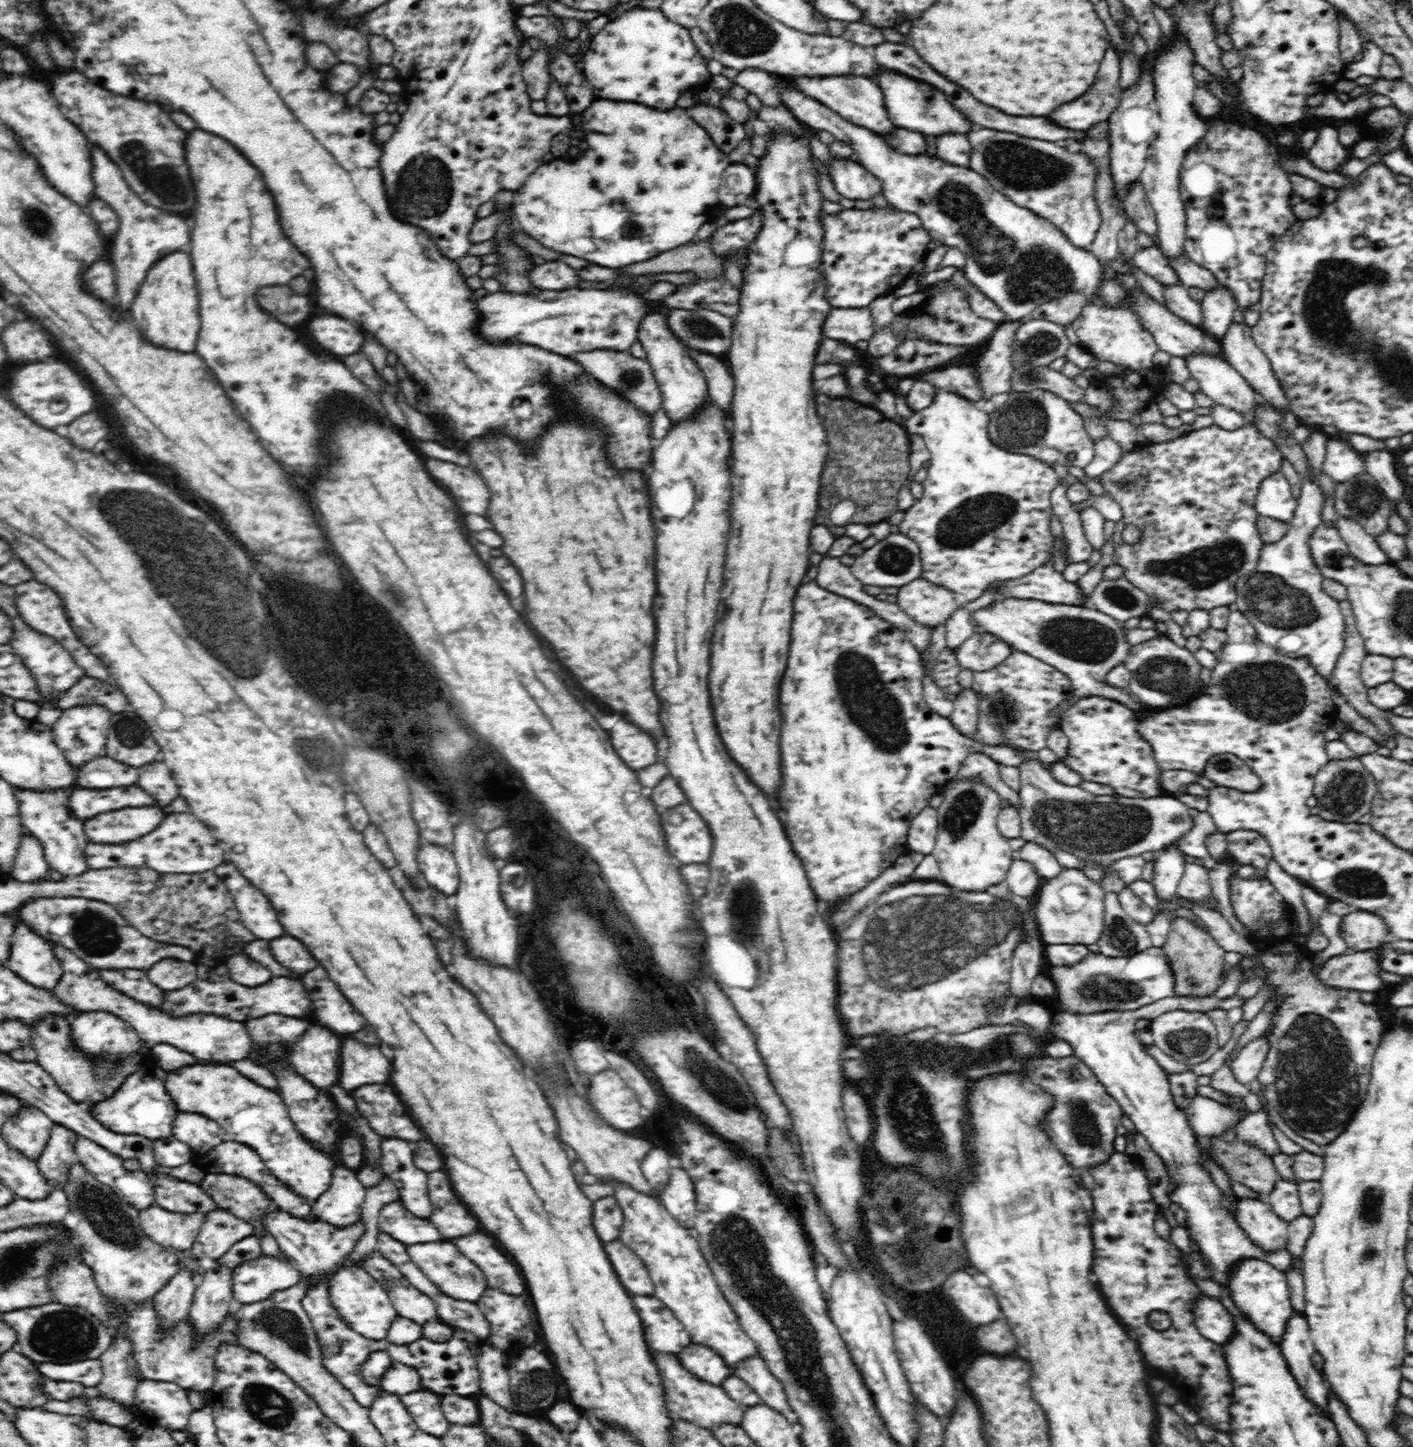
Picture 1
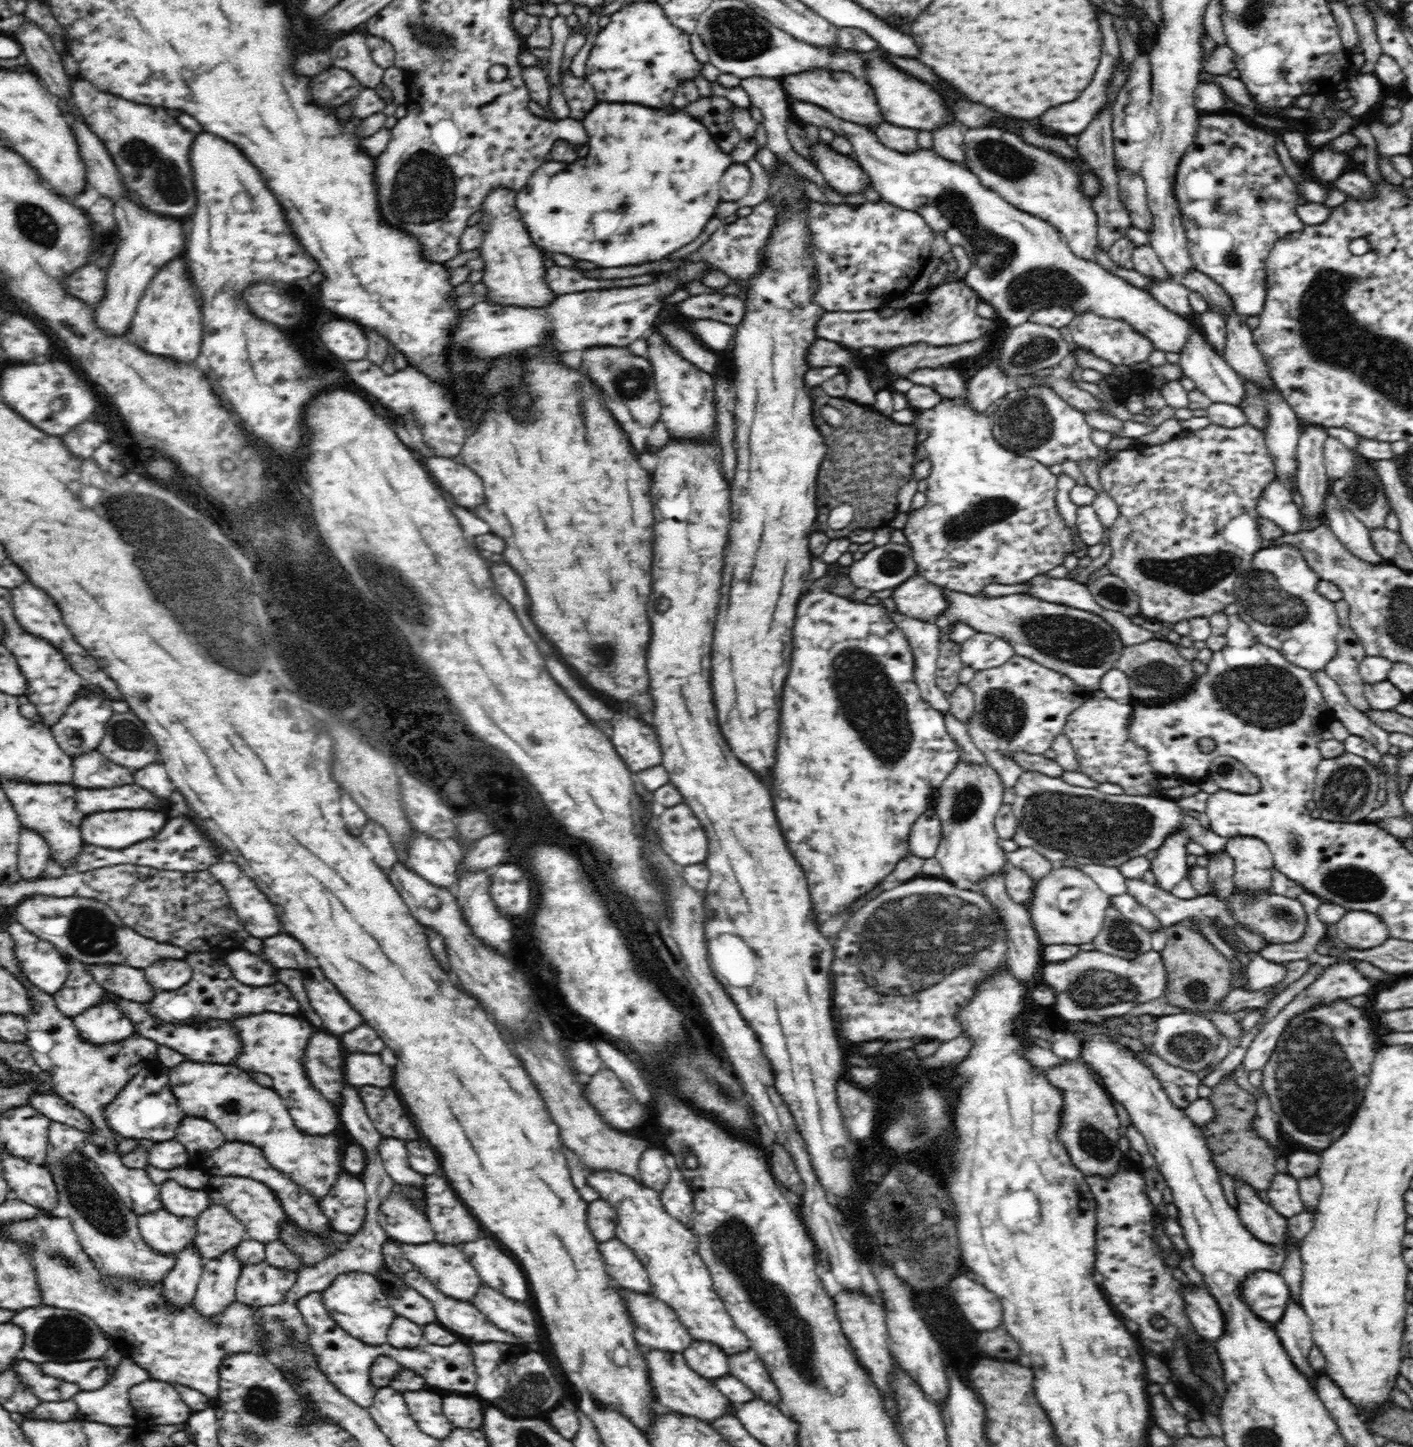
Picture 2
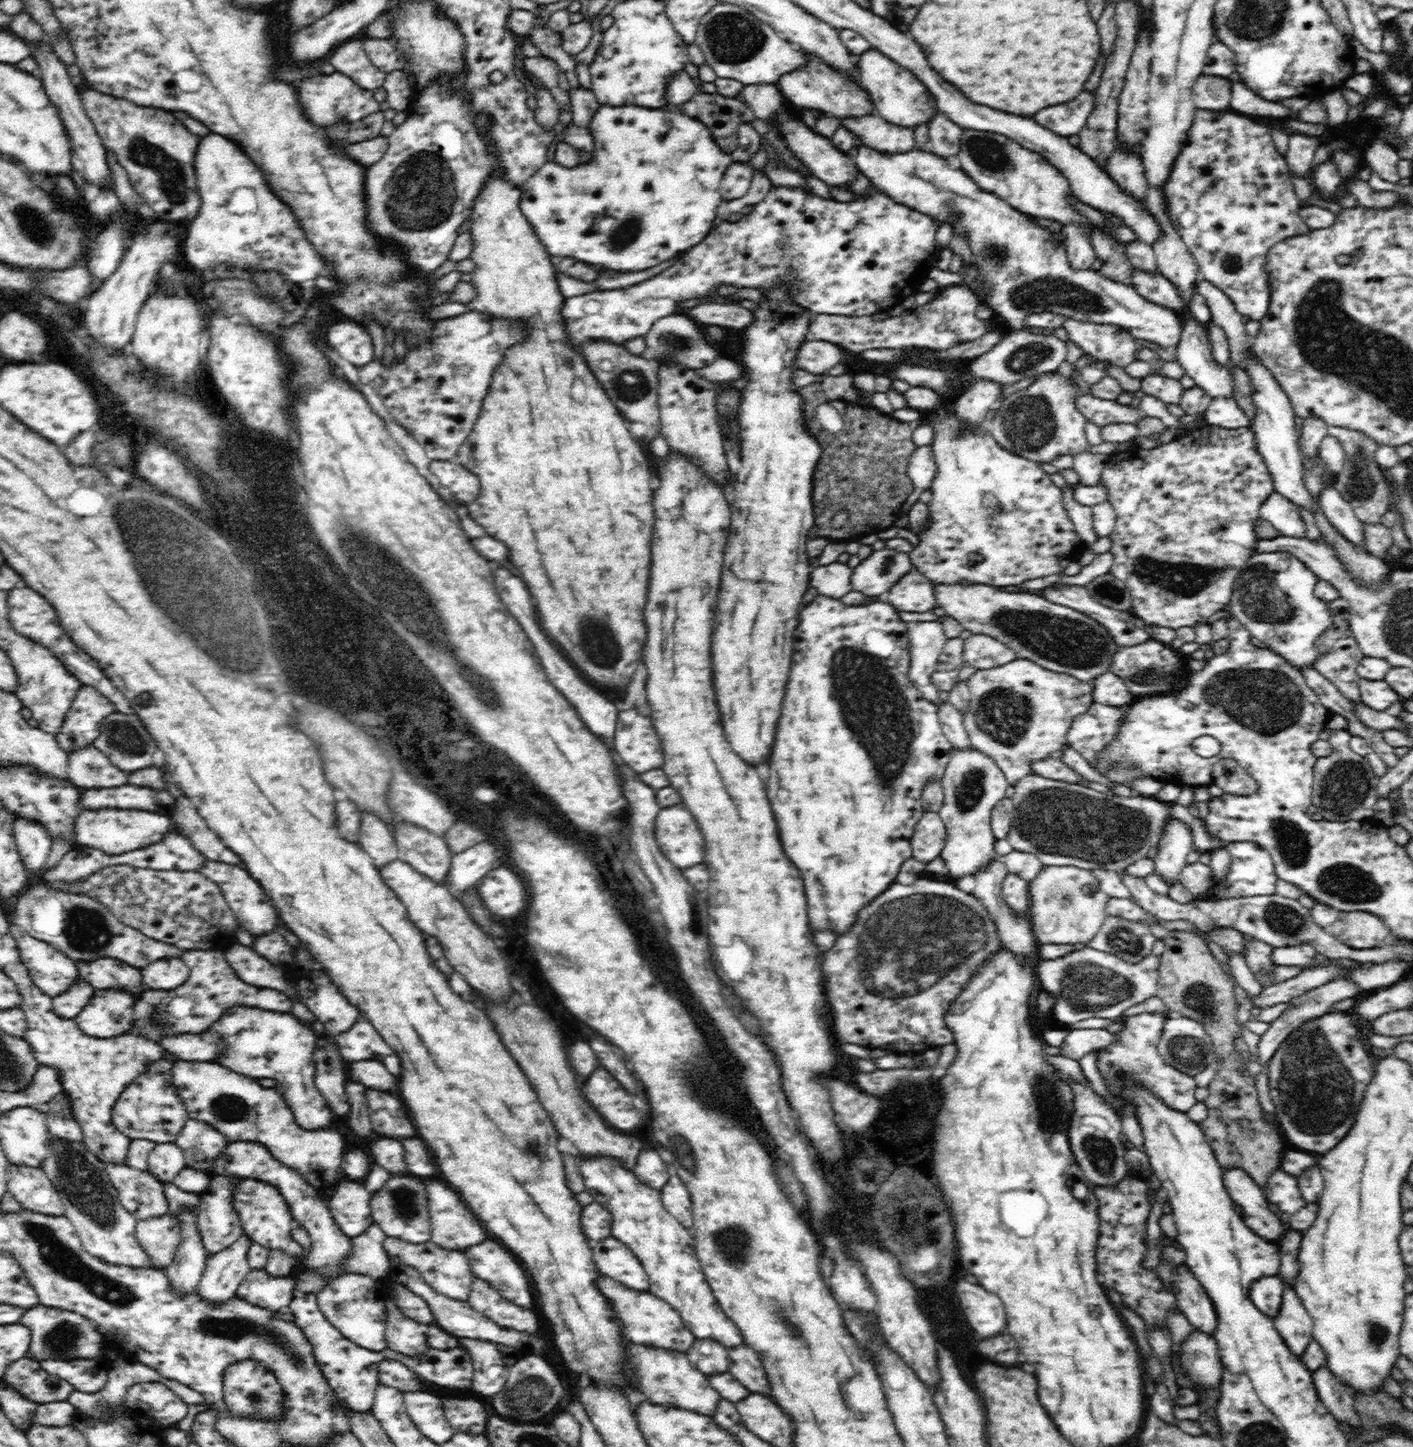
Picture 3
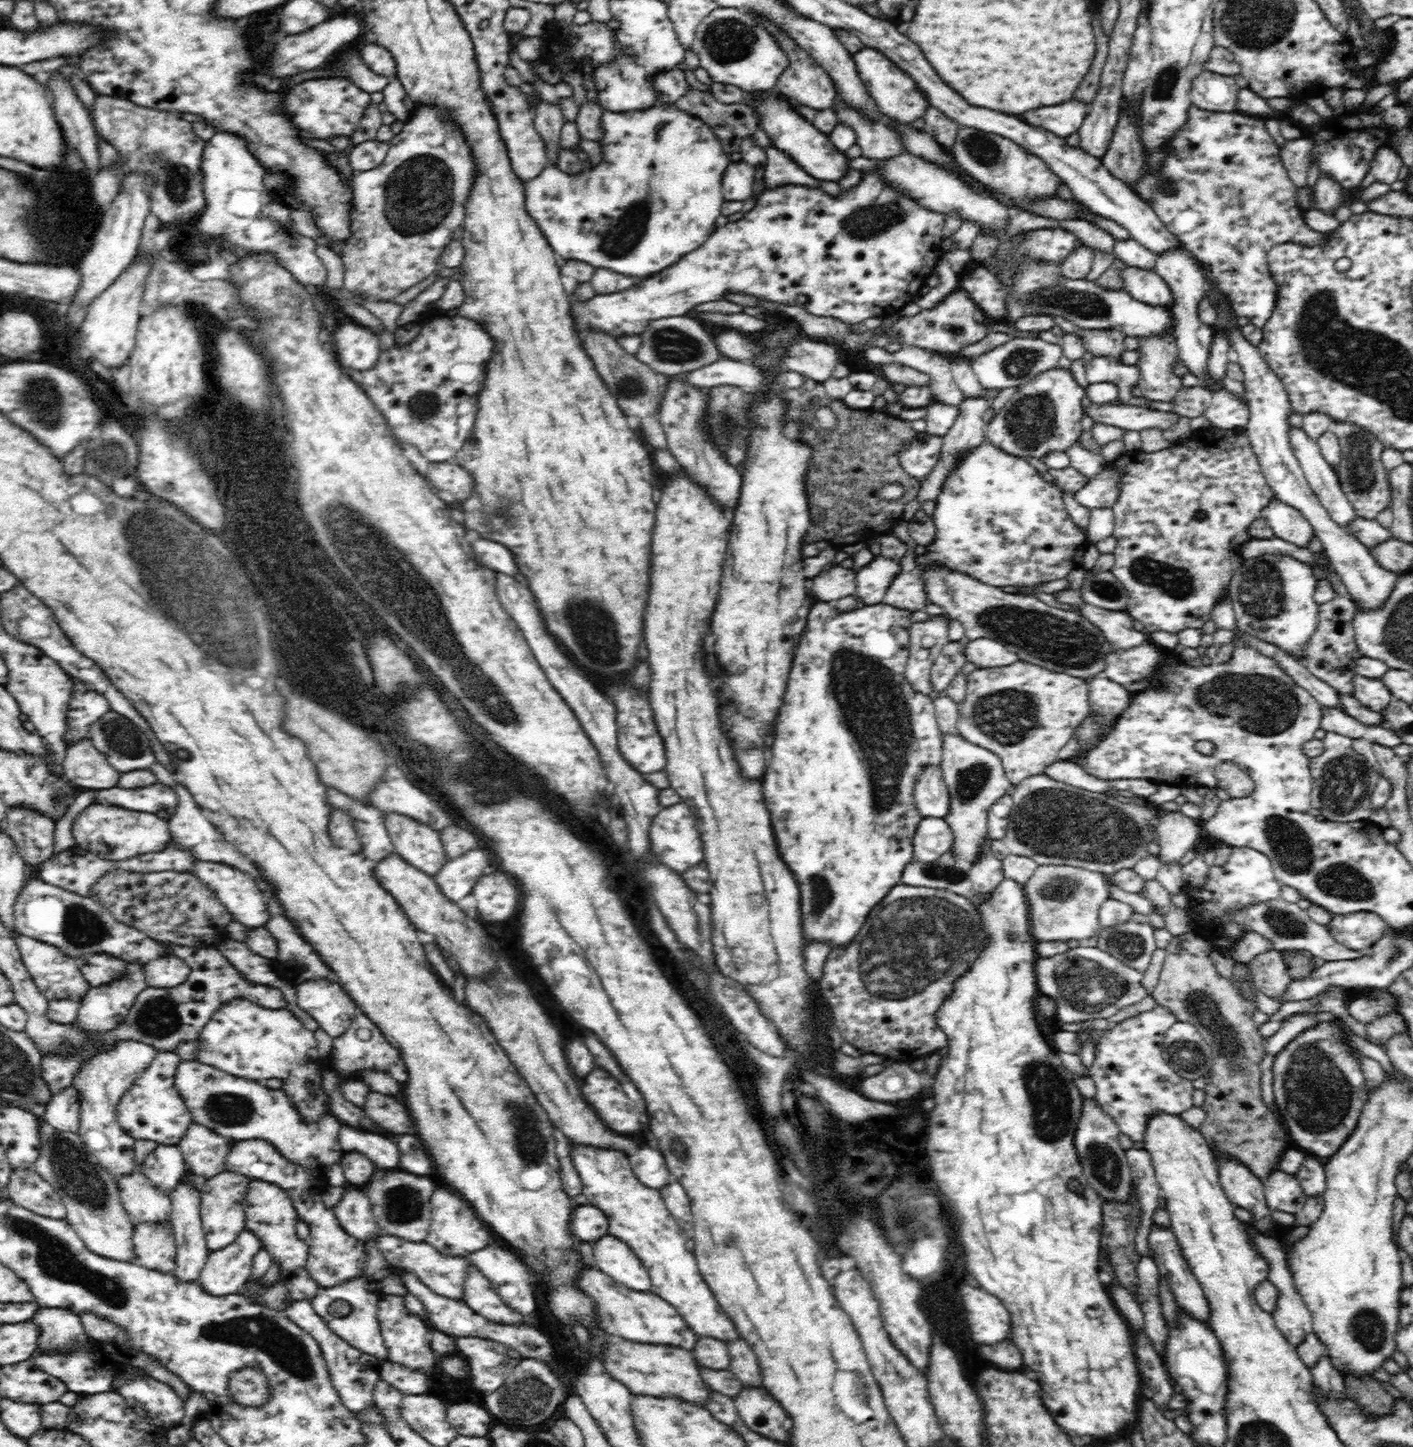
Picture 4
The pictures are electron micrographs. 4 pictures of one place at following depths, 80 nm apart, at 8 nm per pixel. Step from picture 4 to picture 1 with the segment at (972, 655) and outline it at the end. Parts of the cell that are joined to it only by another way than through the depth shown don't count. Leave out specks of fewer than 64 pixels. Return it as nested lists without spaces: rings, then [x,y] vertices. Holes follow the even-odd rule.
[[[977,631],[954,651],[961,669],[984,672],[1004,662],[1014,650],[1001,638]]]

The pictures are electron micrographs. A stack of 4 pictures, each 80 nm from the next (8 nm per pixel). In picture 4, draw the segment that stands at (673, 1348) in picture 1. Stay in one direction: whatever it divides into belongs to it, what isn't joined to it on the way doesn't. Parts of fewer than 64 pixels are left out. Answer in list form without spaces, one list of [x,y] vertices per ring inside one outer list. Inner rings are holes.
[[[596,1268],[582,1269],[577,1280],[578,1288],[593,1298],[598,1324],[604,1332],[648,1345],[670,1344],[689,1351],[694,1348],[699,1336],[692,1332],[674,1306],[657,1294],[627,1289]]]

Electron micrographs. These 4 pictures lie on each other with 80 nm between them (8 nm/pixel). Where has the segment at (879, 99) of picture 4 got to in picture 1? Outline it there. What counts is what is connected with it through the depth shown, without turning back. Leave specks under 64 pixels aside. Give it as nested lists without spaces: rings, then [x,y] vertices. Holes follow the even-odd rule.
[[[880,69],[873,79],[882,90],[886,111],[888,111],[889,119],[895,126],[916,130],[916,132],[922,132],[923,135],[935,137],[938,134],[944,134],[944,132],[966,134],[970,130],[970,122],[964,118],[964,114],[958,112],[946,100],[946,96],[940,90],[936,90],[934,86],[918,82],[914,78],[908,78],[908,76],[900,76],[895,71],[890,72],[888,69]]]

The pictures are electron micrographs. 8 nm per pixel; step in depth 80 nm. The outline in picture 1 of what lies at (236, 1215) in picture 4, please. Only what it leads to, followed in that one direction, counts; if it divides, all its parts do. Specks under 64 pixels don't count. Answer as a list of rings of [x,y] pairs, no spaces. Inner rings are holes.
[[[211,1210],[205,1213],[204,1222],[193,1241],[190,1253],[198,1259],[206,1256],[218,1259],[236,1242],[252,1234],[253,1226],[249,1222],[230,1212]]]

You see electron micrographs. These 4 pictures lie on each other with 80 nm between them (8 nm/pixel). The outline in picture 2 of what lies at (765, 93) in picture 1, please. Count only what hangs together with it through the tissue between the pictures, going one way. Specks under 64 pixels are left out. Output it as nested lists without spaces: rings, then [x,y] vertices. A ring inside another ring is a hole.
[[[750,76],[750,78],[742,78],[740,86],[748,93],[750,103],[753,107],[758,108],[763,116],[763,125],[767,134],[767,146],[775,154],[775,157],[781,162],[787,162],[790,168],[796,170],[799,176],[804,179],[814,182],[819,188],[830,187],[823,174],[808,160],[798,154],[794,147],[790,144],[790,136],[786,133],[786,122],[791,118],[792,111],[790,110],[790,98],[787,97],[785,90],[782,88],[779,78],[768,78],[766,76]]]

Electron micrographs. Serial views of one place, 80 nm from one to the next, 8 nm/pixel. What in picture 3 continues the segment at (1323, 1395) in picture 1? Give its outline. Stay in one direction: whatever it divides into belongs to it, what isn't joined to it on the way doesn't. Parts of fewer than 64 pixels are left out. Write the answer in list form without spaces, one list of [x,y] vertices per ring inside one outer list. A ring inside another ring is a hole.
[[[1283,1281],[1282,1304],[1278,1314],[1273,1318],[1273,1323],[1282,1335],[1284,1343],[1288,1345],[1288,1349],[1298,1355],[1298,1358],[1301,1358],[1301,1354],[1306,1350],[1308,1343],[1313,1340],[1313,1320],[1295,1289],[1288,1285],[1286,1281]]]

